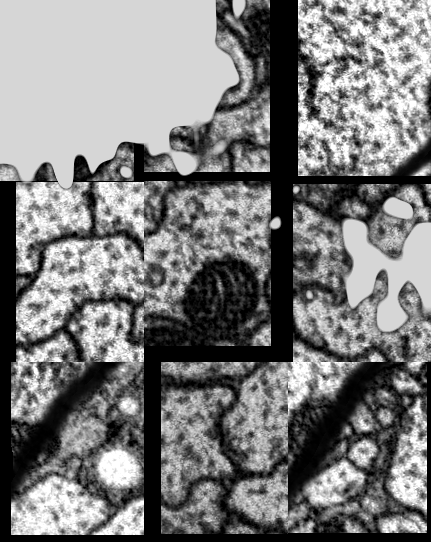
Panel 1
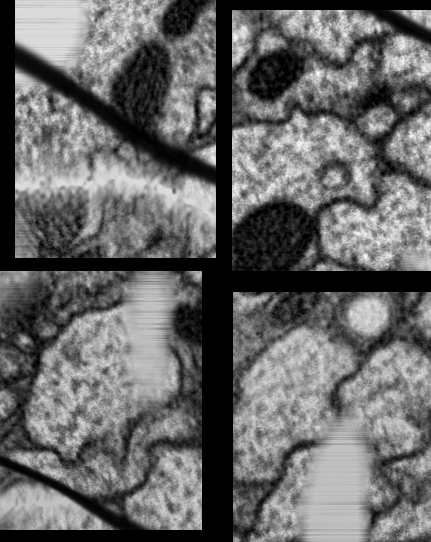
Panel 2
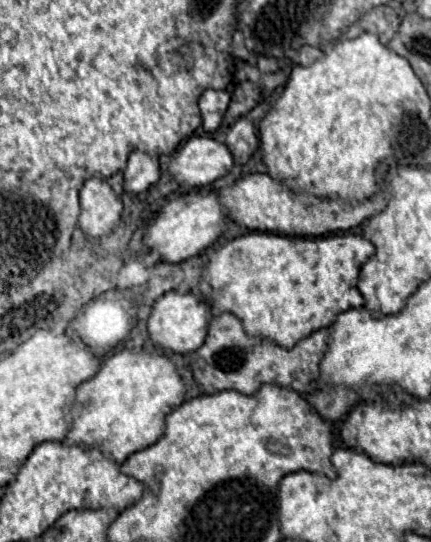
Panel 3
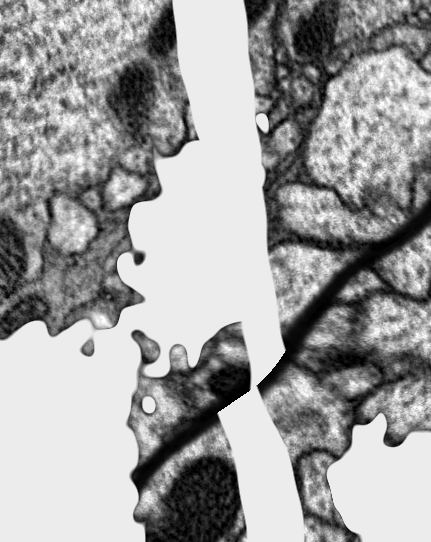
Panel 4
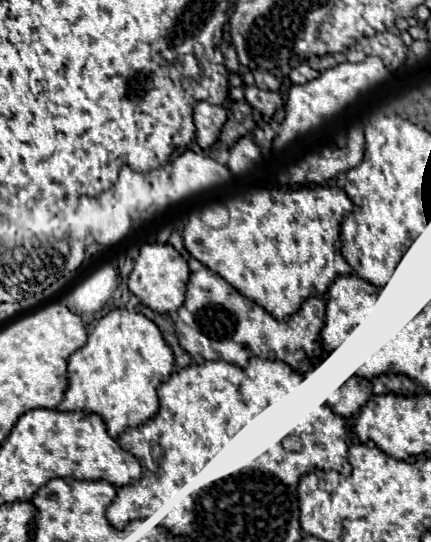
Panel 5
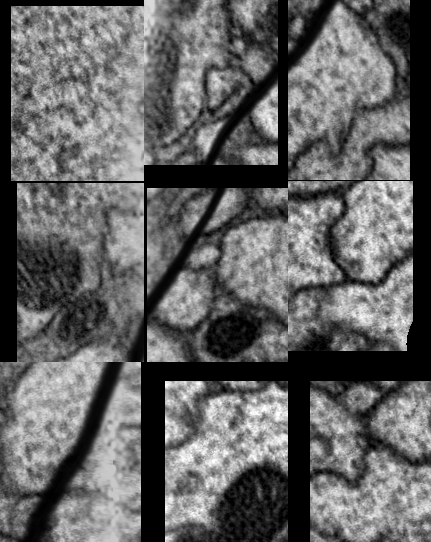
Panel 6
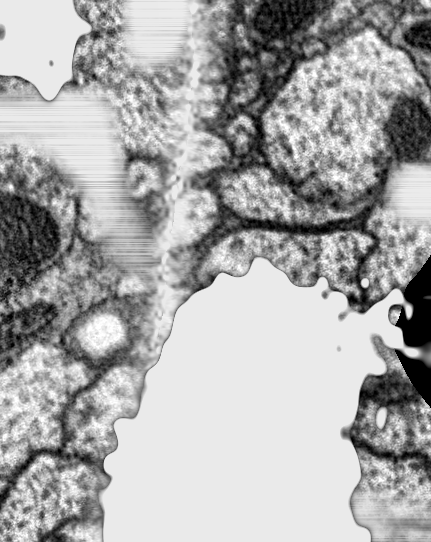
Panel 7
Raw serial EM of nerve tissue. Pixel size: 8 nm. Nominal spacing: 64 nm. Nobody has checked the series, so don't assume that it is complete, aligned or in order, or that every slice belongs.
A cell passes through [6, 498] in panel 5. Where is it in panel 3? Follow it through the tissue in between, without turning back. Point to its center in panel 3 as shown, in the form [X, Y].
[56, 478]

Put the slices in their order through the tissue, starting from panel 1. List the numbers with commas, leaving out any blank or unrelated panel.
1, 6, 2, 4, 5, 3, 7

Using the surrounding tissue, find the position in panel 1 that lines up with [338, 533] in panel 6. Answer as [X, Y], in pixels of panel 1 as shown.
[323, 348]

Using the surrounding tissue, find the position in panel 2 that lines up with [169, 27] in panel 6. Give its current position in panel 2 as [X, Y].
[167, 42]

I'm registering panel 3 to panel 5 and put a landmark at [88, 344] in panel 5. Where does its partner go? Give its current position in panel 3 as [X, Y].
[101, 374]

